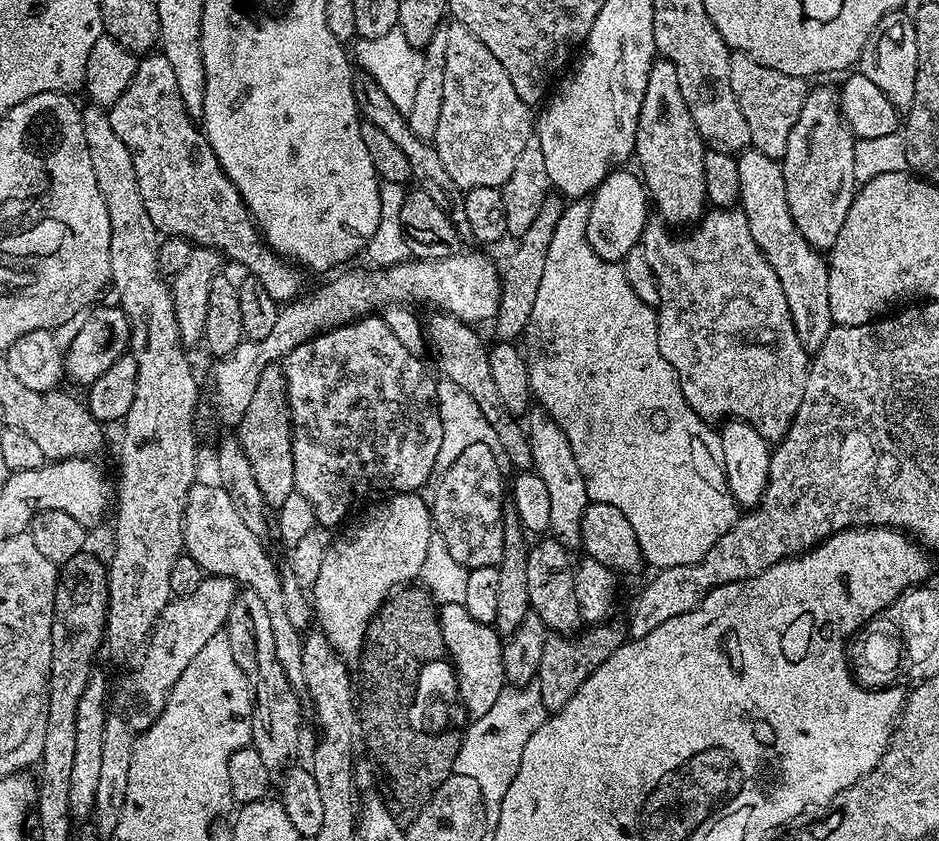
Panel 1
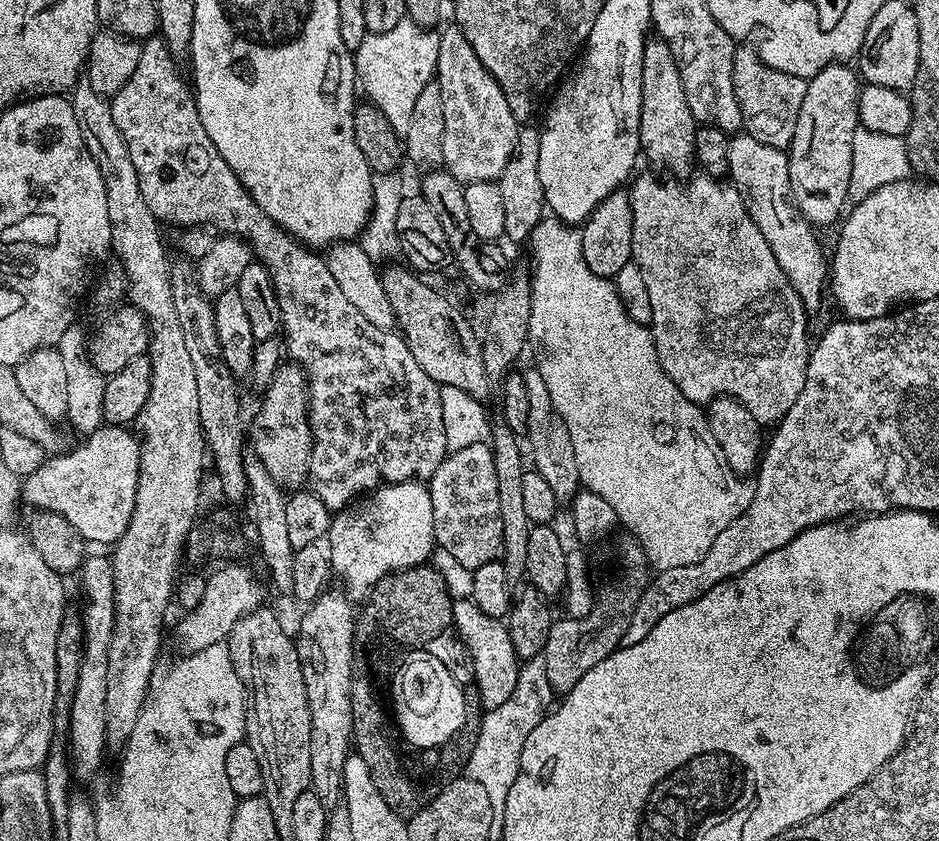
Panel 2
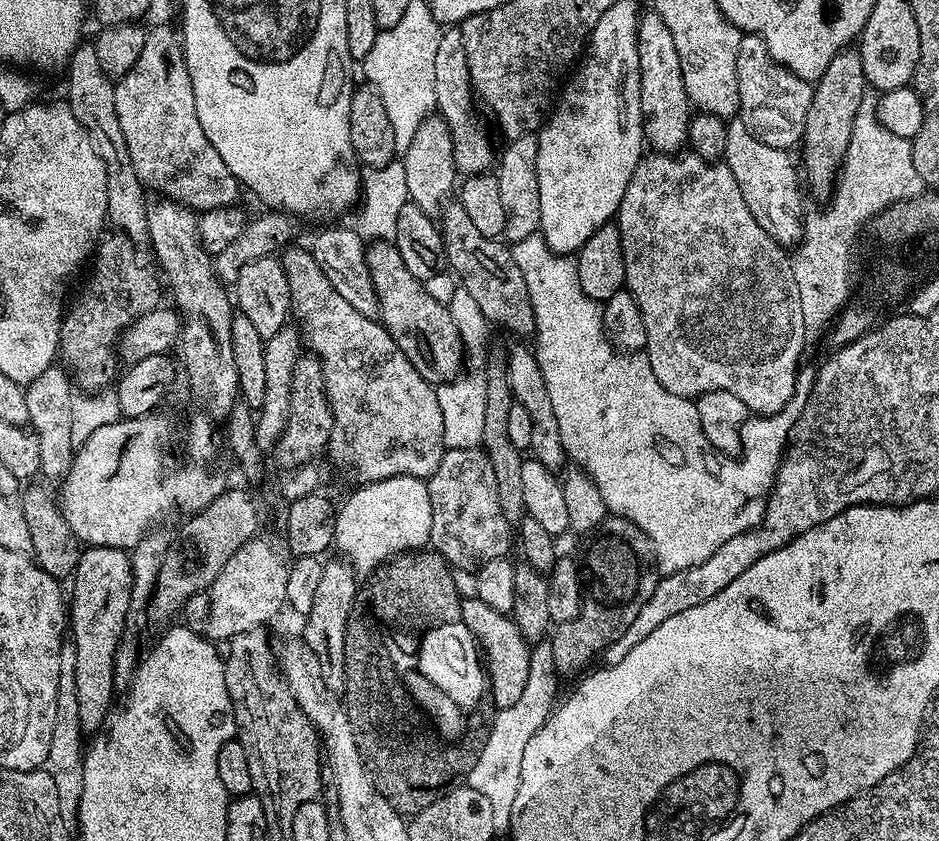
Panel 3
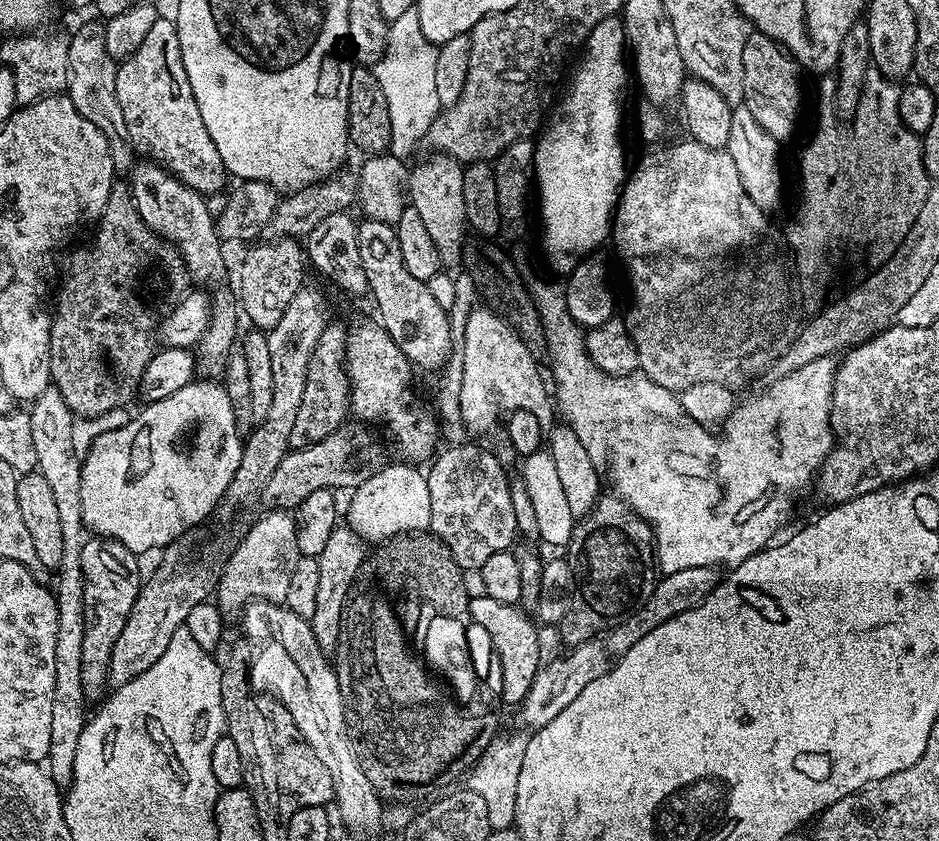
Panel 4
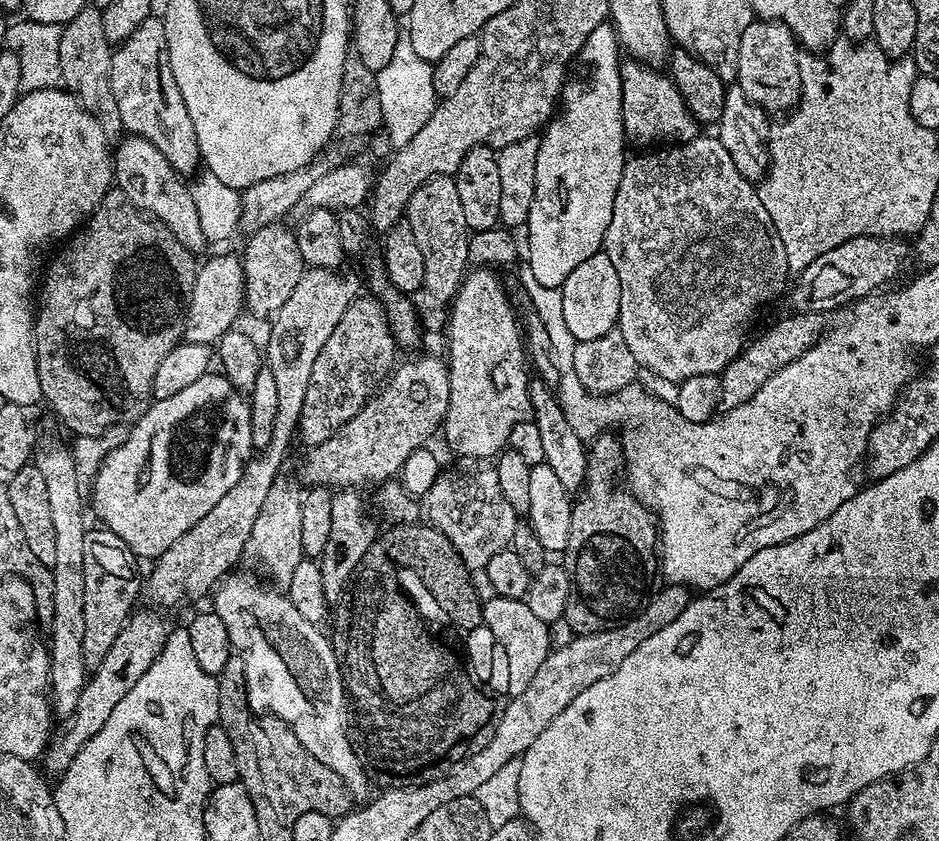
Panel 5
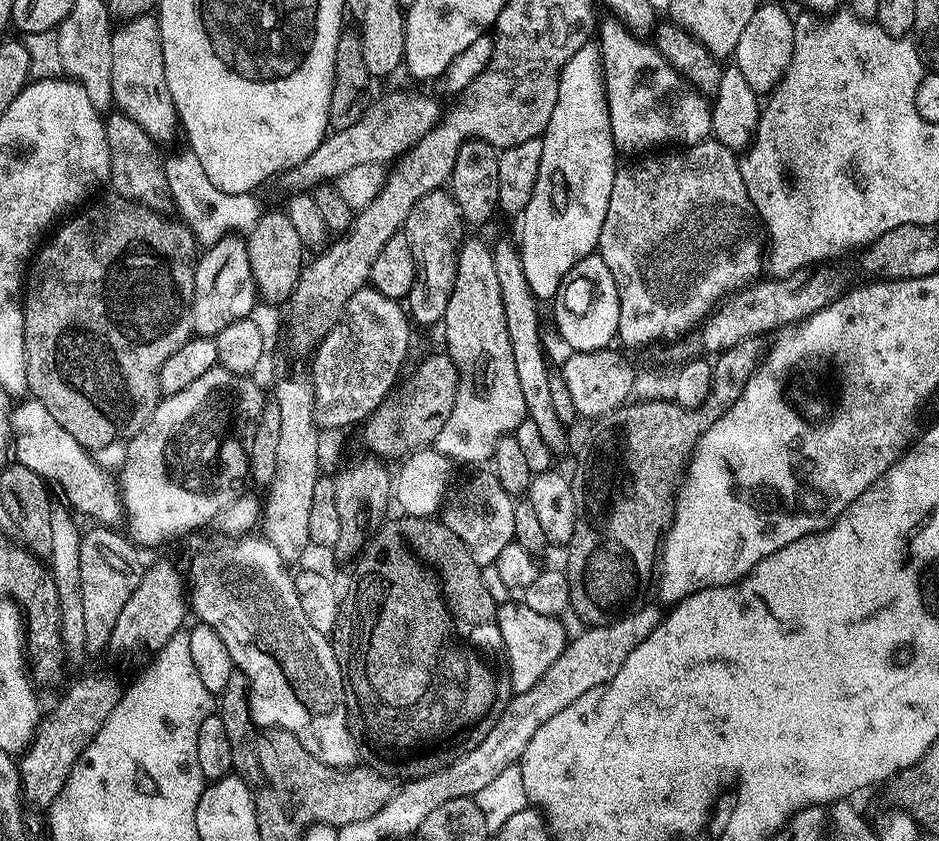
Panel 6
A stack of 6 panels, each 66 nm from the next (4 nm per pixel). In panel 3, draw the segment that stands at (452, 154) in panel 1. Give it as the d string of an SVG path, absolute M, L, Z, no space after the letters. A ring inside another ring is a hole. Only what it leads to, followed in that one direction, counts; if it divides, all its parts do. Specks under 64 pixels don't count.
M452 26L441 31L438 36L438 54L434 54L434 94L435 111L448 124L452 132L452 153L457 173L476 176L479 172L489 171L494 164L492 140L484 133L484 128L472 117L472 79L466 62L466 46L462 42L459 27Z

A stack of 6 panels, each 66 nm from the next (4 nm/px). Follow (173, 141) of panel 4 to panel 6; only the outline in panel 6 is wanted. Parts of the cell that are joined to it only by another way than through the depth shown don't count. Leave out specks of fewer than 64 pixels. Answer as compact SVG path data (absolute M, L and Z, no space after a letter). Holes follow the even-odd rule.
M155 15L139 16L123 21L113 31L110 50L112 67L112 102L126 113L150 138L157 142L178 136L178 117L170 86L166 86L166 62L162 62L160 22Z

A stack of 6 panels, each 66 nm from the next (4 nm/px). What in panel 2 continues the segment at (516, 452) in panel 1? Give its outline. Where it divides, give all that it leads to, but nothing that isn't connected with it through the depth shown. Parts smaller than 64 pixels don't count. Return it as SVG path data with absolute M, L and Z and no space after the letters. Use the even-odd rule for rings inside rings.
M400 262L389 263L380 272L380 285L386 290L386 298L390 298L390 306L394 306L396 323L410 346L410 354L414 354L418 366L422 366L436 384L458 387L478 401L487 401L490 381L482 362L482 340L477 329L475 332L471 322L424 280L427 279Z

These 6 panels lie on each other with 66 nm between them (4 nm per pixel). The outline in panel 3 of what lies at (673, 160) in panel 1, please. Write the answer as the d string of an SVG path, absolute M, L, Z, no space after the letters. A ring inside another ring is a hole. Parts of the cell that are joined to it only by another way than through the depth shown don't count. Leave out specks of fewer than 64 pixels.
M654 10L641 15L638 22L638 70L640 71L640 109L644 115L644 138L649 149L676 154L687 145L688 124L694 112L682 82L682 62L674 47L674 34Z

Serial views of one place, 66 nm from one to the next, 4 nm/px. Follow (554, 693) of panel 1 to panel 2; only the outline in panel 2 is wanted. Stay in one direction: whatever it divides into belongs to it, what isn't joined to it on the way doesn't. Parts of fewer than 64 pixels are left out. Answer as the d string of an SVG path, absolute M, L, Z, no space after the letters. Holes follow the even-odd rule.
M631 538L625 541L616 552L620 580L614 581L613 584L604 584L601 588L599 585L590 614L586 614L581 620L553 619L550 638L546 638L546 646L542 653L546 662L546 678L550 678L553 693L563 694L574 690L574 686L582 682L586 670L594 670L594 666L598 666L602 658L610 658L610 654L614 654L617 648L624 644L630 618L634 618L638 598L642 598L650 579L650 565L644 547Z

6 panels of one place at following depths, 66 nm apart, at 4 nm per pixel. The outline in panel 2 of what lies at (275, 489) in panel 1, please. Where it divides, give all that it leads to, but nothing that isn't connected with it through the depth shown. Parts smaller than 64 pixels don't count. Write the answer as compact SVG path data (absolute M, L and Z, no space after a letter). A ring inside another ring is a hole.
M273 379L263 389L264 401L260 413L250 420L250 448L262 458L270 478L285 490L300 490L308 478L308 463L312 453L312 431L308 425L308 401L296 400L296 384L292 380Z

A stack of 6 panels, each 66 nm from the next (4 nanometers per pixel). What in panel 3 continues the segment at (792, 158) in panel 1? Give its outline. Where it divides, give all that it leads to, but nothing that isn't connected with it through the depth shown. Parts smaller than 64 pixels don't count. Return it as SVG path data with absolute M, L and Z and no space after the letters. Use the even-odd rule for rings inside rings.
M852 46L836 55L830 66L826 66L819 80L815 81L802 137L802 149L804 148L802 176L806 181L806 188L808 184L809 190L821 202L827 201L836 187L837 176L851 140L851 131L854 130L856 112L865 95L866 81L862 70L862 58L859 51Z

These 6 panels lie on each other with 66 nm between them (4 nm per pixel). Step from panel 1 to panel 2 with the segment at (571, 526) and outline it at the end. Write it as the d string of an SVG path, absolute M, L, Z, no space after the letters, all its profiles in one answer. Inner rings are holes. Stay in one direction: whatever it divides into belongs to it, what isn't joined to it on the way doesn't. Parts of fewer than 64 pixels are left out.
M535 370L525 371L523 373L524 381L526 382L526 390L530 394L530 422L528 423L527 435L532 436L532 456L530 452L530 460L534 463L534 470L538 474L542 474L542 478L546 478L546 483L550 485L550 490L554 490L554 498L561 505L568 506L571 505L572 499L576 497L576 493L581 491L582 485L580 483L580 475L578 474L578 461L574 459L574 442L570 442L570 430L566 430L566 422L562 422L562 414L558 414L558 410L554 410L554 402L550 402L550 390L546 390L546 382L542 382L542 374Z

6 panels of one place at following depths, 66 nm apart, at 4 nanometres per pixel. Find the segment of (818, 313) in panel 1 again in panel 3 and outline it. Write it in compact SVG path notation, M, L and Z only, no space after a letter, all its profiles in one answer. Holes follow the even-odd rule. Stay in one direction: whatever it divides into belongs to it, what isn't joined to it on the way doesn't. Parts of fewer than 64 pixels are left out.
M739 118L728 124L726 150L722 160L730 166L730 174L734 174L738 190L742 190L742 199L750 209L750 214L754 214L758 226L762 226L762 230L766 230L774 242L781 246L796 246L803 238L806 211L804 212L804 200L800 197L802 176L788 156L791 155L785 149L758 142L758 138L750 134L748 127Z

